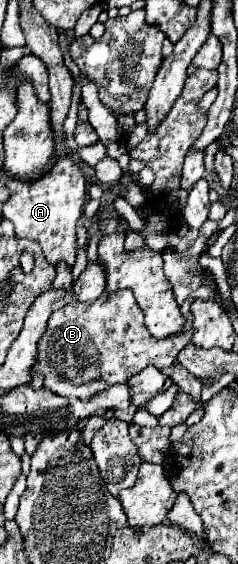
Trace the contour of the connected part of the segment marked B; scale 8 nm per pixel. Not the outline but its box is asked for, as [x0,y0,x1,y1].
[32,274,217,399]

